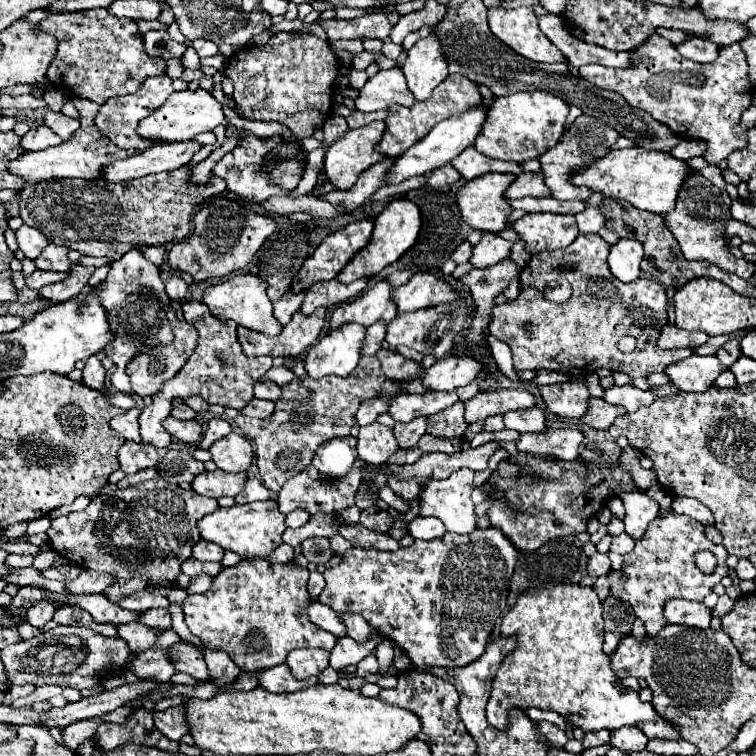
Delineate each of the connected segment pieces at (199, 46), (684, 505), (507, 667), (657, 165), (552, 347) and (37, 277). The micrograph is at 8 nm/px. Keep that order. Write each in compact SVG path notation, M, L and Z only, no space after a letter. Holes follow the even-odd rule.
M194 40L192 46L198 52L198 56L214 56L218 52L218 46L210 40Z
M674 498L672 510L678 512L678 514L686 514L686 516L702 522L704 526L714 524L712 512L704 504L700 504L700 500L696 500L696 498Z
M552 584L548 588L526 590L518 596L512 610L502 618L500 630L502 634L516 634L518 644L516 650L502 660L500 670L492 682L486 716L494 728L504 730L508 726L506 714L510 708L526 710L530 706L536 706L540 710L554 710L562 716L568 716L574 726L580 726L584 730L618 730L624 726L634 726L642 730L648 738L680 740L680 734L676 734L676 726L672 726L672 722L664 722L664 718L656 714L652 702L642 702L638 692L620 684L618 676L614 674L610 660L602 650L602 602L594 588L580 584Z
M634 146L634 148L608 152L592 166L574 174L572 184L588 186L594 192L606 194L606 198L624 198L640 210L666 214L676 204L676 196L680 192L680 186L684 184L684 178L688 178L688 174L692 174L692 168L684 160L678 160L666 152L644 150L640 146Z
M580 234L568 248L564 250L544 250L540 254L534 254L528 266L520 274L520 292L516 300L508 304L500 304L492 308L492 318L488 322L490 334L494 334L498 340L506 342L512 348L514 356L514 368L516 370L554 370L562 372L566 376L588 376L596 372L598 368L608 368L612 372L624 372L630 376L630 380L636 380L640 376L648 376L654 372L664 372L672 362L680 362L688 356L694 354L694 350L684 348L684 350L664 350L656 346L656 338L660 338L660 326L668 322L668 296L666 288L660 286L660 282L652 282L650 278L636 278L636 282L620 282L616 276L610 274L606 258L608 258L610 244L600 236L600 234ZM558 266L576 266L572 270L558 270ZM562 276L570 282L572 286L572 300L564 306L550 304L542 292L550 278ZM530 324L532 334L526 334L522 326ZM624 336L636 338L636 348L630 354L622 354L618 350L618 340Z
M36 270L30 278L26 278L26 284L34 290L40 290L46 284L54 284L60 282L62 278L66 278L64 272L52 272L52 270Z

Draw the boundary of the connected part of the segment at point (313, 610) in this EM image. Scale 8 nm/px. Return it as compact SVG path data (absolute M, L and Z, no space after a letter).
M318 600L310 602L308 620L314 622L316 626L320 626L320 628L332 632L334 636L346 636L346 626L340 622L338 614L332 608L328 608L322 602L318 602Z

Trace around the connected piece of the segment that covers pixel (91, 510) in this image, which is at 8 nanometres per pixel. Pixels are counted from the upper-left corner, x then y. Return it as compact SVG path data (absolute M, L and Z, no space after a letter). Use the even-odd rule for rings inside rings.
M156 478L126 490L98 494L86 510L54 518L46 534L50 546L68 562L78 568L112 574L114 582L104 590L104 596L110 602L120 602L136 590L148 588L150 580L160 584L160 580L174 582L182 576L182 562L192 556L192 546L202 540L198 520L216 508L218 502L214 498L204 498L190 488L172 486ZM152 498L164 498L164 504L156 500L152 504Z

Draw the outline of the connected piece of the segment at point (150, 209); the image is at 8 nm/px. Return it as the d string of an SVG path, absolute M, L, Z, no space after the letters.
M194 166L118 184L104 182L102 178L34 182L18 192L20 218L60 246L74 248L86 256L106 256L116 262L138 246L170 246L184 240L192 230L194 208L226 190L226 182L218 176L212 176L208 184L192 182L192 170Z

